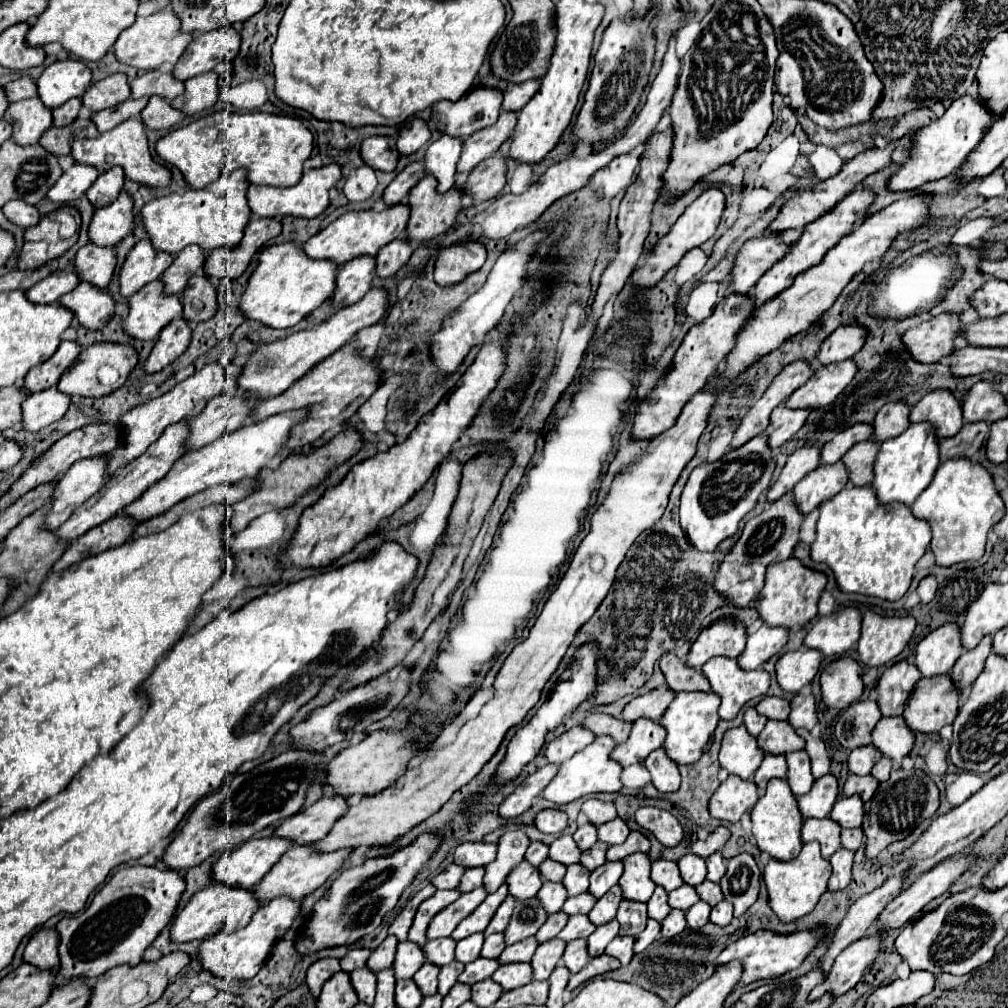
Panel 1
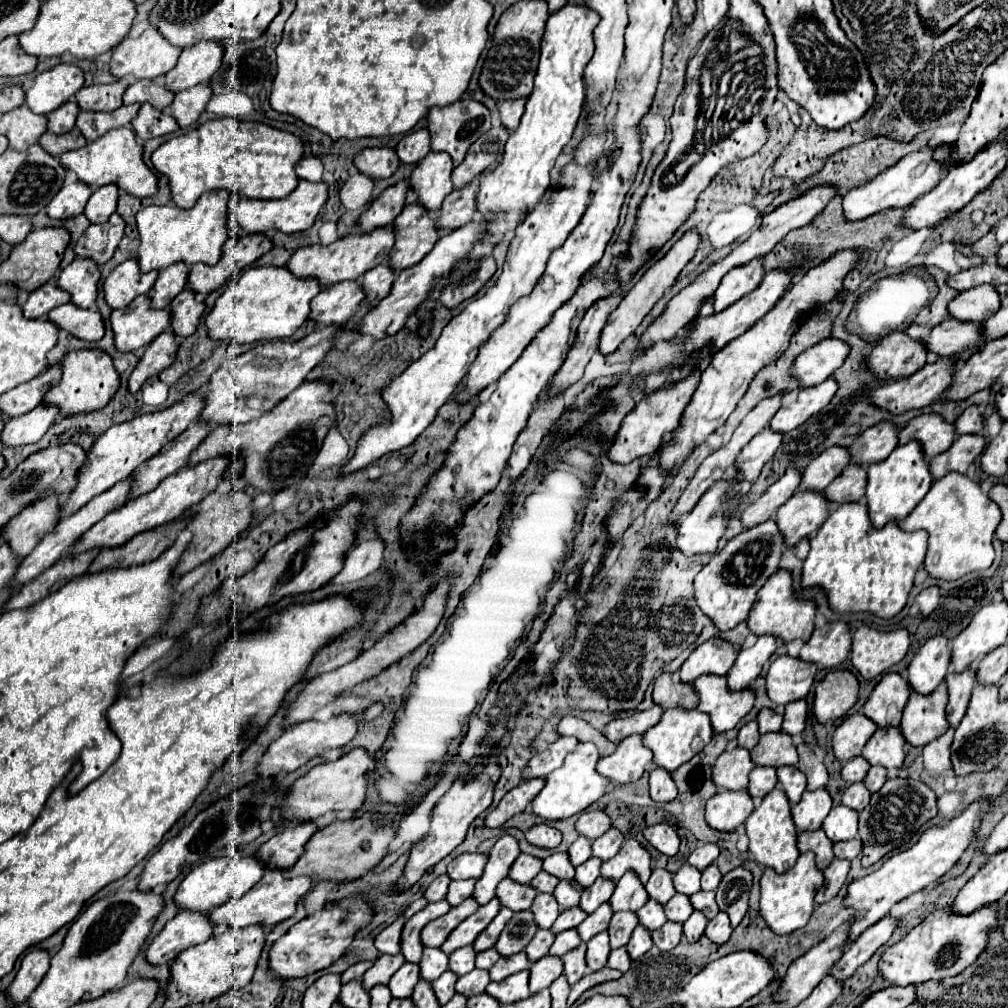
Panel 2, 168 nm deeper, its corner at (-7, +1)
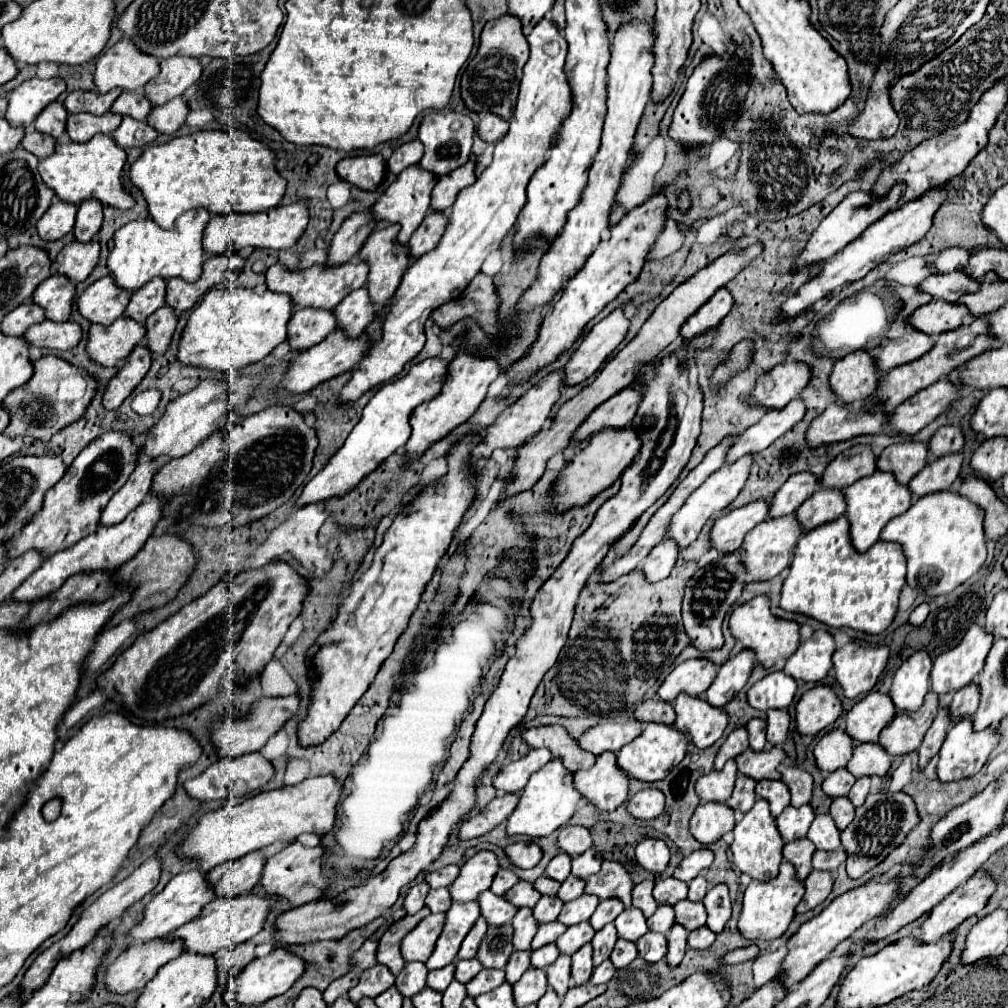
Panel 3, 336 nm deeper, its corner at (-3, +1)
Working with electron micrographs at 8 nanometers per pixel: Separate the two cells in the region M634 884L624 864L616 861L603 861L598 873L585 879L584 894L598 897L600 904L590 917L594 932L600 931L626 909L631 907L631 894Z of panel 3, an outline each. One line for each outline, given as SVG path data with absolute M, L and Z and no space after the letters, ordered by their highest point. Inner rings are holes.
M603 861L600 871L585 879L584 894L598 897L599 901L615 898L623 902L626 910L631 907L633 887L629 871L623 863Z
M613 898L600 901L600 904L594 910L594 914L589 919L590 926L594 928L594 932L598 932L607 923L613 923L622 911L625 911L625 909L620 900Z

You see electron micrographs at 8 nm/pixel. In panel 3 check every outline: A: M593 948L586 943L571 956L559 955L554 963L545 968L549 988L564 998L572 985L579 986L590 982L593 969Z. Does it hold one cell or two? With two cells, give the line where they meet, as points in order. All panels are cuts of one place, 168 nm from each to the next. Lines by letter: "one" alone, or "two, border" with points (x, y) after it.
A: two, border (571, 956), (570, 979), (572, 984)

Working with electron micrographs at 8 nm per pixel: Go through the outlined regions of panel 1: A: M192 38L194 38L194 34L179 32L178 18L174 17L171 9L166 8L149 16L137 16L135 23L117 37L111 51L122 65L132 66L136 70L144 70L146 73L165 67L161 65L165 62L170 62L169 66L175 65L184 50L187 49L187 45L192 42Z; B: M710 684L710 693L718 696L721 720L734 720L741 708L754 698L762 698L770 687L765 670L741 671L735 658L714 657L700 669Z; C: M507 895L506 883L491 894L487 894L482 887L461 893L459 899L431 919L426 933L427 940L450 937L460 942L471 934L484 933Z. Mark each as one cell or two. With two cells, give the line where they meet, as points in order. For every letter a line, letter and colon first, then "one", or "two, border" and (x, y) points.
A: one
B: one
C: two, border (488, 894), (452, 930), (450, 936)

